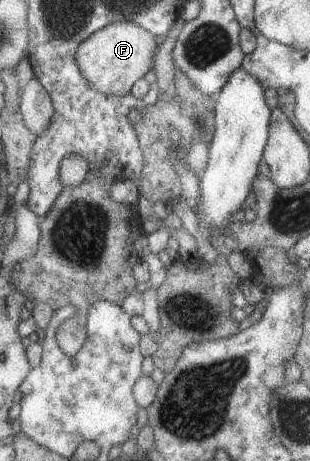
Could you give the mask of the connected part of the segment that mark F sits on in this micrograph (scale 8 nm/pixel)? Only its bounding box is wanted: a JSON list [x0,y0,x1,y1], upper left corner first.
[75,21,158,95]

